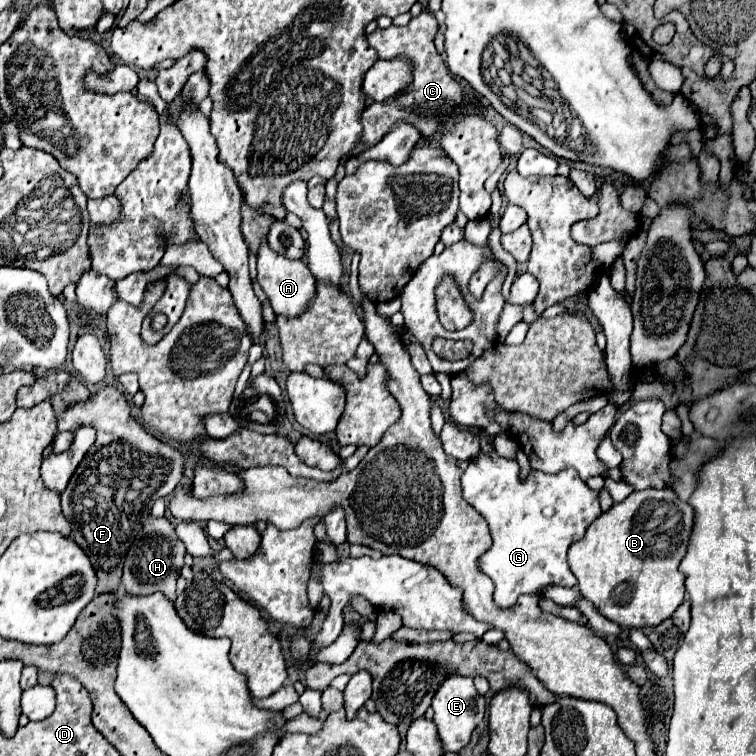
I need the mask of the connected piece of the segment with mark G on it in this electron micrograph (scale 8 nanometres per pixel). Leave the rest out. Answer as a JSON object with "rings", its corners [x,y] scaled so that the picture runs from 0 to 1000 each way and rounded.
{"rings":[[[653,595],[646,601],[632,601],[622,608],[619,619],[611,627],[611,648],[614,661],[624,667],[624,672],[646,690],[653,720],[646,725],[646,733],[638,733],[632,741],[635,757],[653,767],[653,796],[661,804],[677,804],[688,786],[714,786],[722,775],[762,775],[762,762],[751,751],[749,730],[757,717],[767,714],[775,698],[796,680],[791,651],[778,646],[772,635],[767,635],[759,619],[746,619],[735,627],[720,627],[704,622],[693,635],[688,632],[688,616],[677,606],[664,606]]]}

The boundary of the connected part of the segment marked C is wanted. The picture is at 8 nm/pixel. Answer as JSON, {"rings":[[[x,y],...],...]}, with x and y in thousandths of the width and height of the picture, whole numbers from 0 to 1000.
{"rings":[[[558,16],[556,21],[545,24],[537,34],[516,34],[511,40],[497,37],[492,45],[487,45],[487,56],[500,69],[503,77],[540,74],[548,82],[548,106],[534,122],[529,122],[519,132],[519,138],[492,135],[489,140],[484,140],[484,146],[479,151],[479,167],[481,167],[479,188],[489,190],[489,193],[500,190],[508,183],[508,177],[519,169],[519,164],[524,164],[524,159],[537,159],[540,164],[553,169],[558,180],[571,183],[579,164],[585,161],[585,148],[595,151],[595,148],[608,146],[606,138],[614,132],[614,127],[611,127],[608,111],[598,103],[598,98],[593,95],[593,87],[587,85],[585,74],[574,63],[577,40],[579,40],[579,29],[577,29],[574,19]]]}

